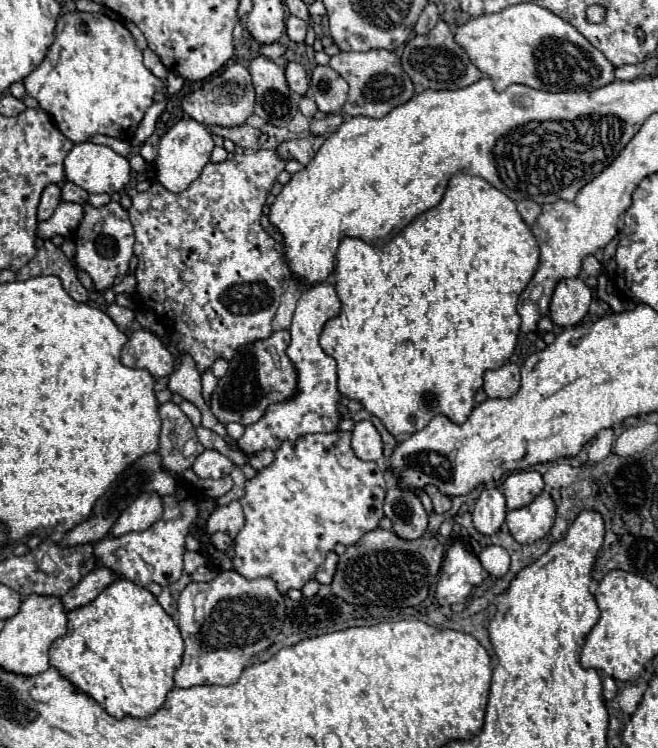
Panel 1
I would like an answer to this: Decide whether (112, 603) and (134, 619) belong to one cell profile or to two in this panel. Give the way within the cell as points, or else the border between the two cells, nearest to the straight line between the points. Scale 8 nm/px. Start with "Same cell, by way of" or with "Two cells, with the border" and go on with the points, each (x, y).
Same cell, by way of (121, 607), (137, 616)

